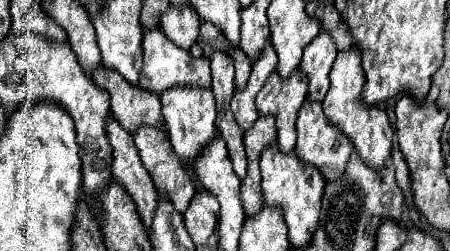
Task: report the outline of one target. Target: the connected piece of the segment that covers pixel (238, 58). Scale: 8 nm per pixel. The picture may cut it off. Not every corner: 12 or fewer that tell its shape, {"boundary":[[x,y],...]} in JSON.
{"boundary":[[228,48],[236,66],[236,88],[244,90],[250,62],[240,48]]}

